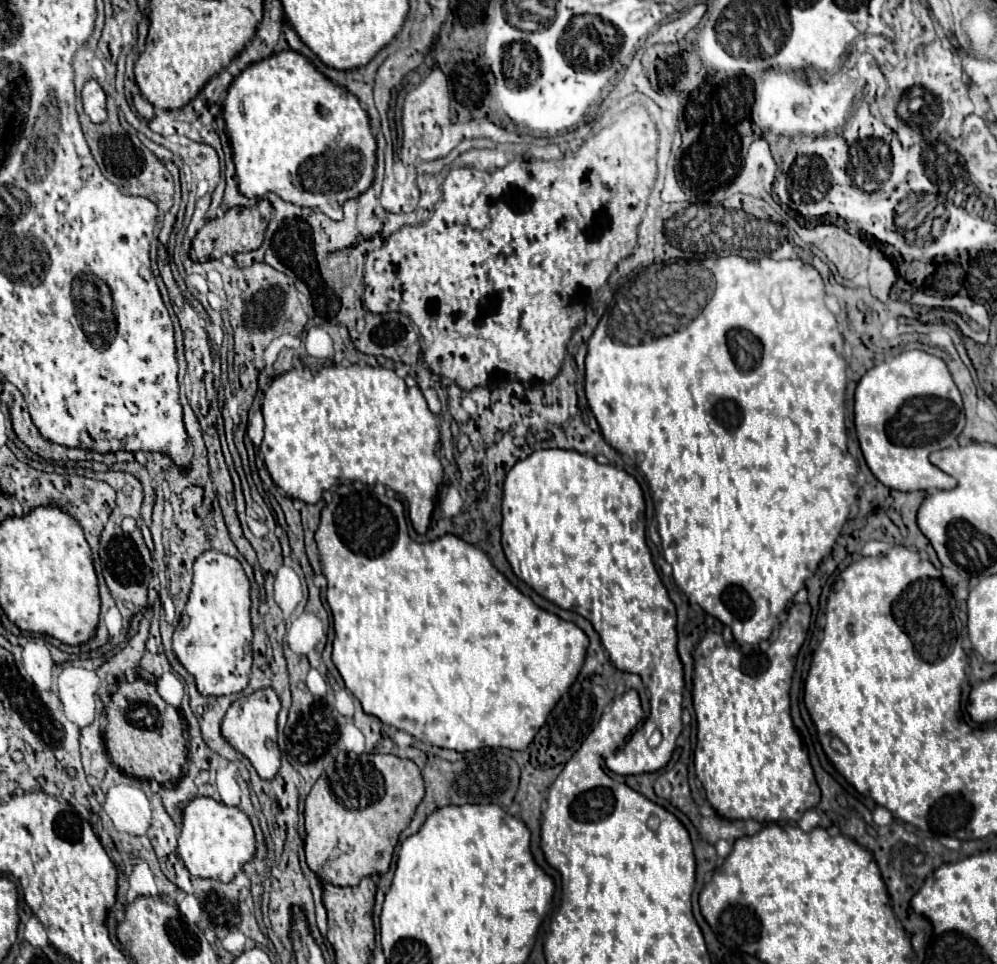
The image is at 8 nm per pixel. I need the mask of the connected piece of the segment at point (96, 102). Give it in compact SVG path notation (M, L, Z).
M88 81L82 91L82 101L84 101L84 111L90 115L94 123L106 121L106 93L98 85L98 81Z

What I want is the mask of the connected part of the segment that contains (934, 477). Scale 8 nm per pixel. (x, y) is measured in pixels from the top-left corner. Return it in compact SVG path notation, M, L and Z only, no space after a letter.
M912 349L866 371L856 387L854 423L864 459L874 477L886 487L898 491L920 491L920 489L926 491L926 489L954 489L958 485L954 477L934 467L928 457L932 451L950 447L966 425L962 395L948 371L948 365L940 357Z

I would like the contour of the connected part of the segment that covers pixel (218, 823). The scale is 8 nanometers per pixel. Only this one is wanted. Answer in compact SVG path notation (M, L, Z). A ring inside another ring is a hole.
M196 797L184 807L182 833L178 837L178 855L186 869L200 879L218 879L228 883L242 871L256 853L256 839L250 819L238 809L214 801L212 797Z

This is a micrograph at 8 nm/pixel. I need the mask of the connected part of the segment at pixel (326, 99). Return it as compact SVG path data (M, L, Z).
M280 51L274 53L262 61L256 61L254 65L248 65L230 85L226 101L224 101L224 121L226 121L226 129L230 135L230 143L232 143L232 155L234 155L234 165L236 165L236 177L238 177L238 189L244 197L262 197L266 193L276 193L280 195L284 201L290 201L294 205L302 205L302 207L314 207L320 209L324 215L328 215L334 221L342 219L342 203L358 197L360 193L364 193L372 181L374 181L374 167L376 167L376 139L370 131L370 123L368 123L368 115L366 111L360 107L358 99L340 85L334 85L330 79L326 79L320 71L316 71L316 67L312 63L308 63L304 59L304 55L300 55L298 51Z

